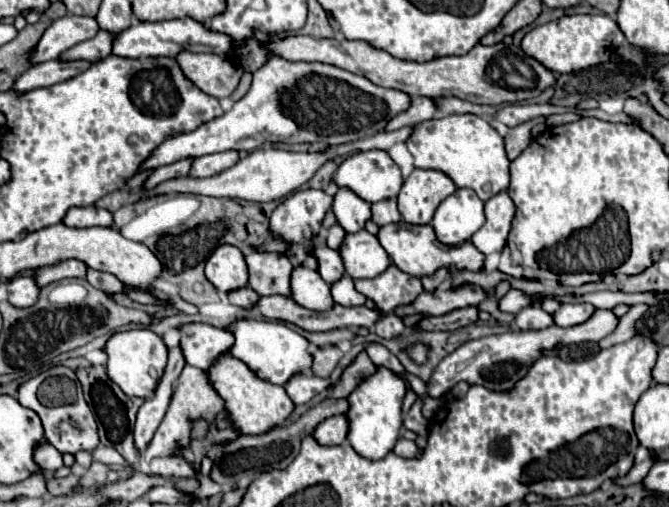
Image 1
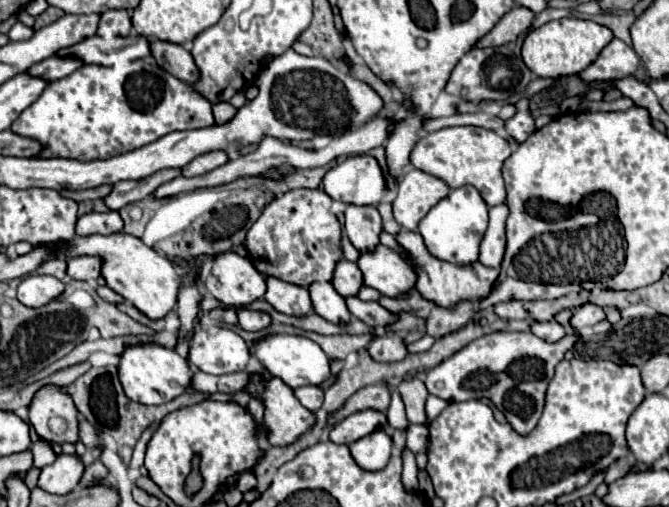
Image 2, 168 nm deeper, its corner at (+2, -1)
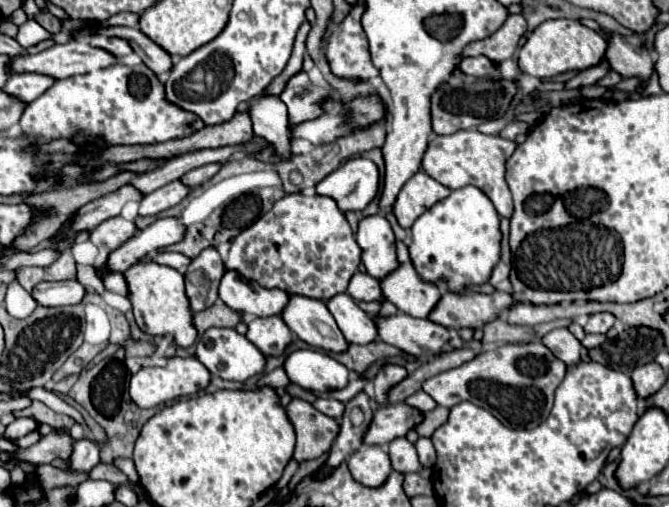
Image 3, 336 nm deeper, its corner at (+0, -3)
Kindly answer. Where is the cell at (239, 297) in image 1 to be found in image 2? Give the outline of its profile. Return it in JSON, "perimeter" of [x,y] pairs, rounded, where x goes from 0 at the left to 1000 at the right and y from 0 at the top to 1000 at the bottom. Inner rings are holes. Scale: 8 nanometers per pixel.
{"perimeter":[[[357,607],[354,623],[357,623],[357,643],[369,655],[387,655],[405,639],[405,627],[393,615],[375,615],[375,611]]]}

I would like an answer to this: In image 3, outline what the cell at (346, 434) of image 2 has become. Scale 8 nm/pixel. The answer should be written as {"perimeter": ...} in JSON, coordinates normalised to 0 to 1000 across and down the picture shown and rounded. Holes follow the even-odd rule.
{"perimeter":[[[578,797],[561,809],[558,828],[543,860],[543,876],[575,880],[584,868],[605,860],[620,836],[629,832],[629,813],[623,805],[602,797]]]}

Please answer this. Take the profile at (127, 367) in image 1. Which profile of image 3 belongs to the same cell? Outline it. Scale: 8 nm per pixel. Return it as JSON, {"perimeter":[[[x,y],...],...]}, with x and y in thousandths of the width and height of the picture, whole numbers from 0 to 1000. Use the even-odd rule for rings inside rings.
{"perimeter":[[[259,702],[250,710],[247,722],[238,722],[238,726],[220,722],[220,726],[211,726],[205,738],[199,738],[196,757],[193,757],[193,777],[196,777],[196,789],[208,805],[232,805],[238,797],[265,789],[271,781],[294,777],[294,773],[306,769],[309,757],[312,757],[312,730],[294,706]]]}

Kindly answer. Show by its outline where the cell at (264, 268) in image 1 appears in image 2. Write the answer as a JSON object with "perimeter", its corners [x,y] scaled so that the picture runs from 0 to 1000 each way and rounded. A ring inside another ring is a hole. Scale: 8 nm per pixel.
{"perimeter":[[[399,548],[396,592],[420,619],[429,623],[459,623],[468,615],[459,568],[429,560],[414,548]]]}

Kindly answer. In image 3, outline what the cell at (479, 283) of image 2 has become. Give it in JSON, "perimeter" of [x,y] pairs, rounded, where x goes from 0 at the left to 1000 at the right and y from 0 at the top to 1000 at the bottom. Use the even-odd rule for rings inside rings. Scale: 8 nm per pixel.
{"perimeter":[[[740,568],[737,580],[665,576],[644,611],[641,631],[671,647],[692,647],[692,643],[719,647],[725,635],[737,631],[746,615],[758,611],[764,600],[767,600],[764,580],[746,568]]]}

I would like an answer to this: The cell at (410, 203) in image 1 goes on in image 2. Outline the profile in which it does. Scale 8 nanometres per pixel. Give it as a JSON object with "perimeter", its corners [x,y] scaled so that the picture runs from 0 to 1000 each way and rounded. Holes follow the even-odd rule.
{"perimeter":[[[617,331],[596,359],[596,379],[587,394],[593,442],[605,454],[623,454],[626,434],[668,383],[671,367],[662,355]]]}

